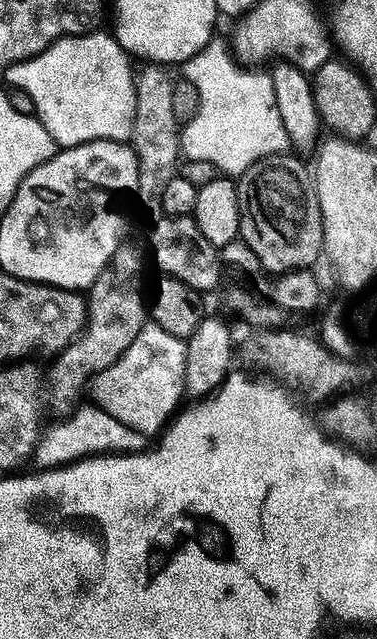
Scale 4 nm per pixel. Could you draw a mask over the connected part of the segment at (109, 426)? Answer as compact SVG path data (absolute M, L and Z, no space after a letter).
M97 406L78 409L75 412L78 414L73 415L69 422L61 422L53 428L51 426L42 433L37 451L32 457L32 461L37 462L38 471L58 470L60 466L69 466L72 462L81 462L84 458L91 458L102 452L141 452L146 449L146 435L133 430L123 420L111 416L109 410Z

